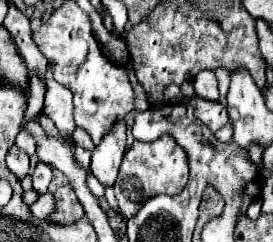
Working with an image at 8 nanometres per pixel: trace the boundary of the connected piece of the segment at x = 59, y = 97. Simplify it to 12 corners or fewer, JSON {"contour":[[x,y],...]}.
{"contour":[[46,73],[44,111],[62,135],[70,135],[72,91]]}

